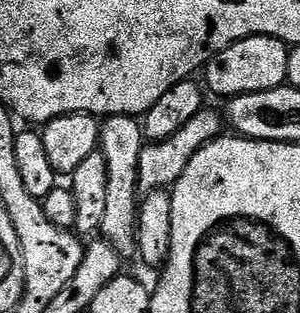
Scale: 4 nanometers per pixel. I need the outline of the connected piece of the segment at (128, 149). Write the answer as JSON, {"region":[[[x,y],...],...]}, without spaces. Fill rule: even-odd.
{"region":[[[115,115],[101,121],[99,151],[107,159],[107,208],[103,214],[100,236],[114,245],[122,258],[132,258],[137,251],[137,211],[139,208],[139,155],[146,144],[142,122],[135,117]]]}

